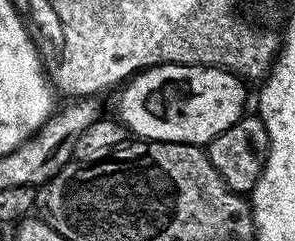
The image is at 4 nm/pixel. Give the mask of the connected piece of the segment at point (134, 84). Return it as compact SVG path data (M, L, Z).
M160 63L158 67L146 67L145 70L138 71L136 75L132 76L132 78L120 88L120 91L122 90L121 100L117 103L117 111L121 114L121 116L119 116L120 122L124 124L132 134L134 131L141 139L149 139L148 141L152 141L153 143L195 143L198 145L208 145L216 135L223 133L223 129L235 125L235 121L246 114L245 87L247 87L246 80L242 79L241 76L219 67L188 67L182 63Z

